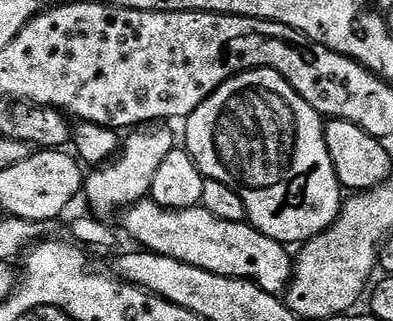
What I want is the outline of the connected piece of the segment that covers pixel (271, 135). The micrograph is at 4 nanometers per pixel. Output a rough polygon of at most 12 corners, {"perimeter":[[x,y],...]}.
{"perimeter":[[250,69],[185,118],[208,181],[281,245],[319,237],[344,190],[324,118]]}

